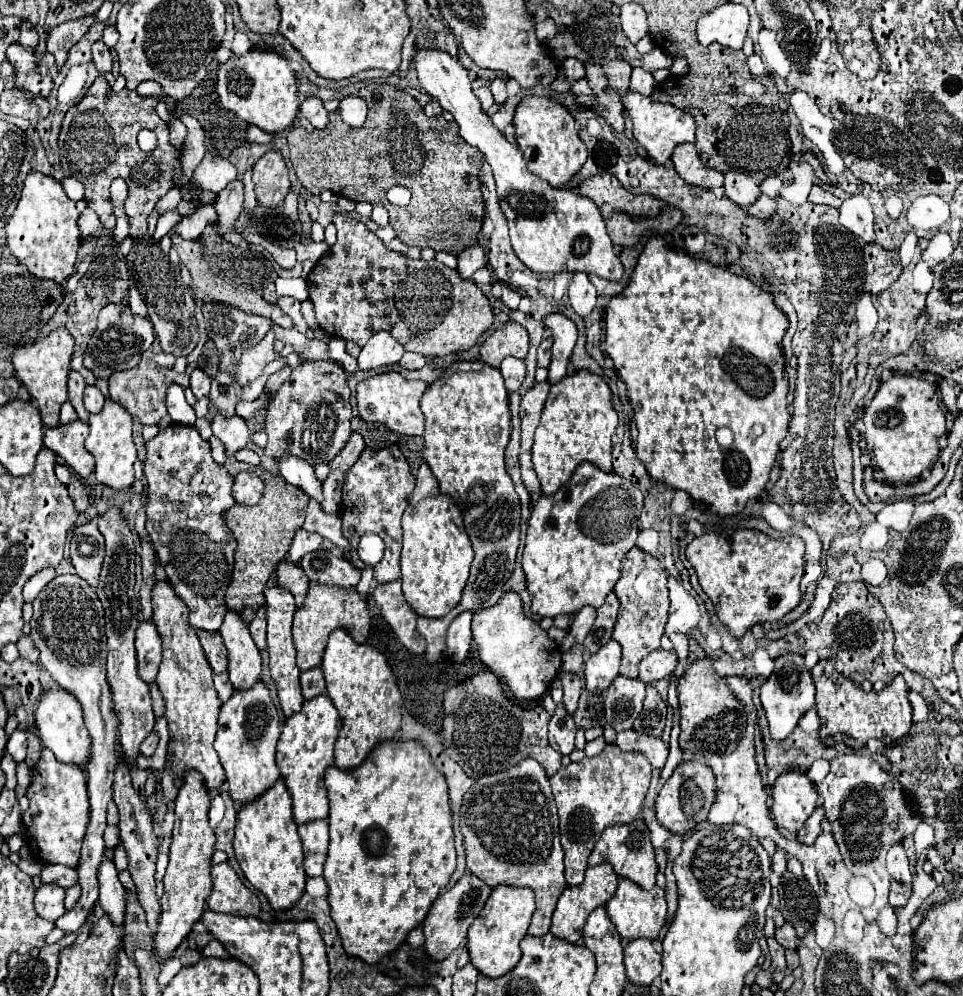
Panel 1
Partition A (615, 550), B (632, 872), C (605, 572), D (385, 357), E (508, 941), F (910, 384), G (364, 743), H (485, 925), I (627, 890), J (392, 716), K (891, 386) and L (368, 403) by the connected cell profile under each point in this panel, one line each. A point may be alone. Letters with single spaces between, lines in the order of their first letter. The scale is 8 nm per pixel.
A C
B
D
E H
F K
G J
I
L

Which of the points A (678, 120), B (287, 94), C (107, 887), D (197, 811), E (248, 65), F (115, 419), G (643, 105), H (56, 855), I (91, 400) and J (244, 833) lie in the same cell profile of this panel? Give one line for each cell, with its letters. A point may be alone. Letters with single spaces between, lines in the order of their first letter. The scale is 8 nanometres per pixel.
A G
B E
C
D
F
H
I
J

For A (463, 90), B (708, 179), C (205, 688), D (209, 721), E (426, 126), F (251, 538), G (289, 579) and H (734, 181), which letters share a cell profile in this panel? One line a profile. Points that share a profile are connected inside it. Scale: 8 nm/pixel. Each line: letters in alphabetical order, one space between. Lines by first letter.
A
B
C D
E
F
G
H

